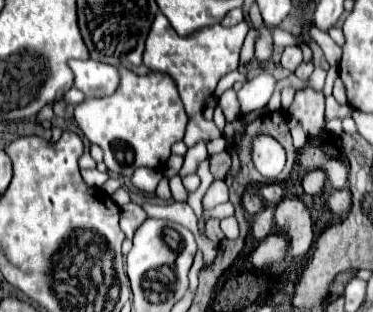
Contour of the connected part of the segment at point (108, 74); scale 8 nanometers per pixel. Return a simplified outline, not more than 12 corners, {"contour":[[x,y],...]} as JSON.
{"contour":[[70,61],[74,85],[88,99],[112,95],[116,67]]}

